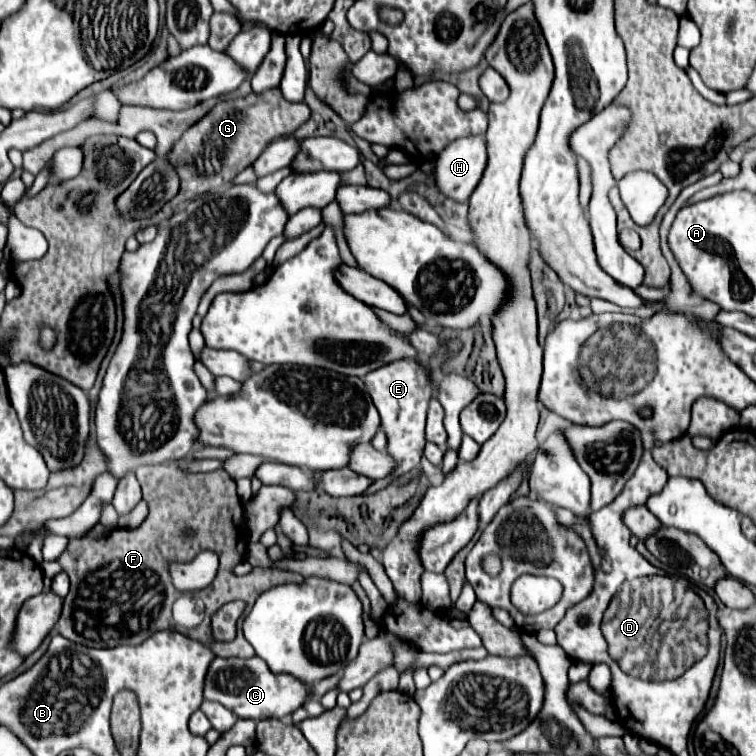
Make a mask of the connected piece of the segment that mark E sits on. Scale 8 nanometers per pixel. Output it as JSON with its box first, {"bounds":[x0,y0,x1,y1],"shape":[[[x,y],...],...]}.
{"bounds":[364,360,432,494],"shape":[[[396,360],[394,364],[386,364],[386,366],[370,372],[364,378],[364,384],[368,388],[368,394],[370,394],[372,402],[374,402],[374,406],[380,412],[382,428],[384,428],[384,432],[388,436],[388,448],[386,450],[398,462],[398,470],[392,476],[388,476],[384,480],[376,480],[366,490],[366,494],[372,494],[372,492],[378,492],[384,486],[388,486],[392,478],[398,478],[404,472],[408,472],[408,470],[412,470],[414,466],[420,464],[422,450],[424,450],[424,444],[426,444],[424,424],[426,424],[428,400],[432,396],[432,390],[430,390],[432,386],[430,386],[430,382],[428,382],[428,378],[424,374],[424,368],[416,360]]]}

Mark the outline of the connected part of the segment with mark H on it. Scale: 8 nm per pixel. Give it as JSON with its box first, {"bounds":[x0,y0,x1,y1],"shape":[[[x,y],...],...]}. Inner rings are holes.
{"bounds":[434,136,488,202],"shape":[[[464,136],[450,142],[436,158],[434,180],[448,198],[466,202],[488,164],[484,136]]]}

